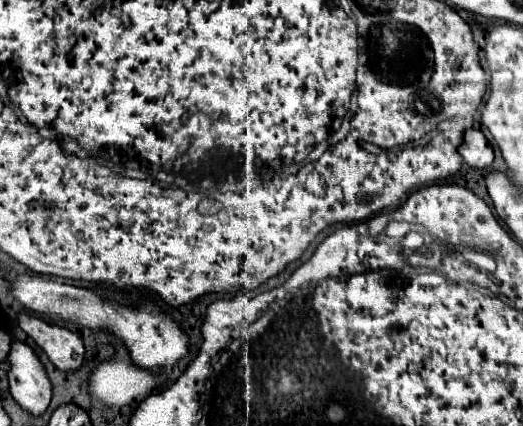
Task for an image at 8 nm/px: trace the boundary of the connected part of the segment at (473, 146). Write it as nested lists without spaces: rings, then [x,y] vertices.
[[[467,129],[463,133],[463,143],[459,145],[459,153],[469,167],[487,169],[493,163],[493,147],[489,145],[487,137],[481,129]]]

